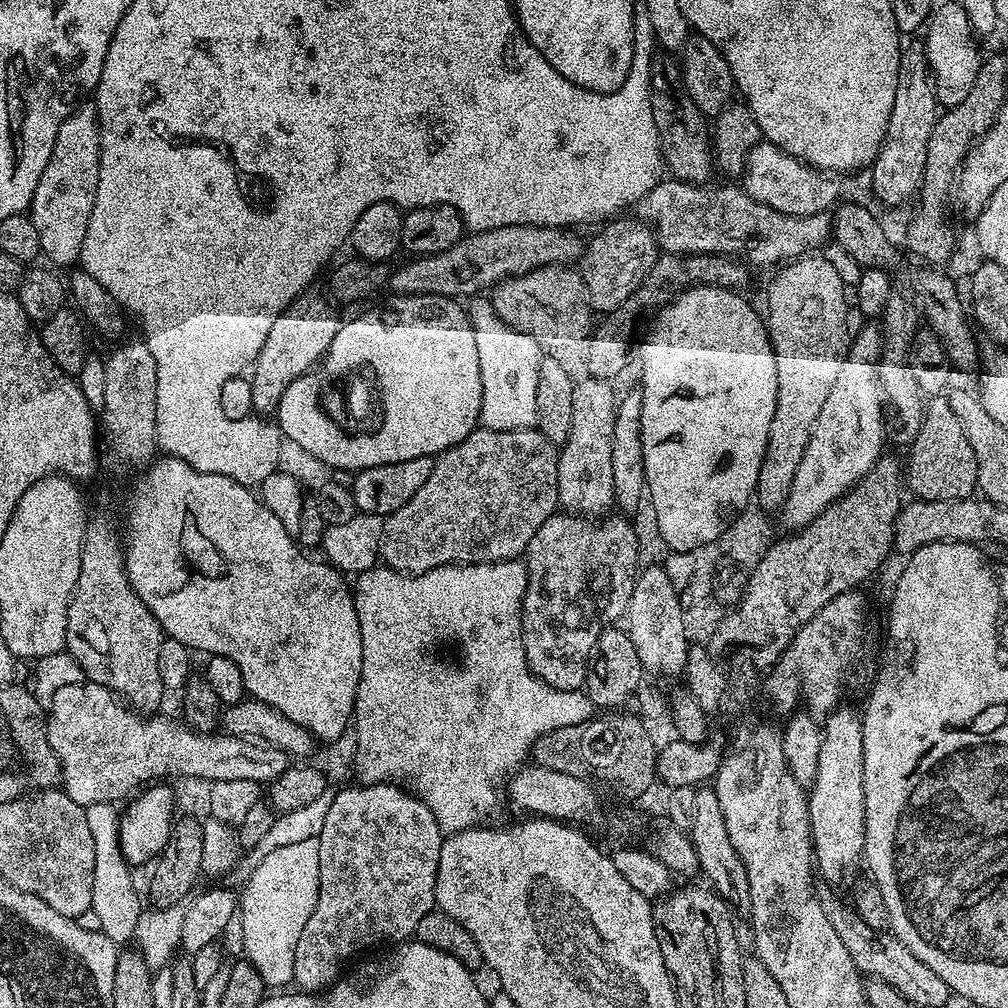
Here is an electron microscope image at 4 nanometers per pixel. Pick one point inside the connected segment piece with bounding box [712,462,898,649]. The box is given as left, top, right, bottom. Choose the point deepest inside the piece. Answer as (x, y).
(839, 548)

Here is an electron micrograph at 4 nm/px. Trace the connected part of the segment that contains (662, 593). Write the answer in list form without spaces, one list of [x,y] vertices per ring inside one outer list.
[[[663,566],[644,570],[637,575],[632,595],[627,597],[627,634],[647,671],[649,668],[660,676],[683,677],[690,647],[690,628],[686,623],[686,608],[681,593],[670,582]]]

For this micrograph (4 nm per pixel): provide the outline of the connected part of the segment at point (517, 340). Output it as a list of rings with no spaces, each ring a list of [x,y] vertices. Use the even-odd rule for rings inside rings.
[[[480,316],[480,340],[476,341],[479,372],[482,374],[481,425],[485,428],[511,431],[513,428],[531,428],[538,422],[537,386],[543,350],[533,333],[522,332],[508,323],[504,328],[492,316]],[[508,388],[524,388],[524,392],[508,392]]]

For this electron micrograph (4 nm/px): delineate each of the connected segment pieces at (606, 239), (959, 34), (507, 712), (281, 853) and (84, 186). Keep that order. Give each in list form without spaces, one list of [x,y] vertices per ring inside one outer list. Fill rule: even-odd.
[[[624,218],[605,223],[601,227],[605,228],[592,241],[587,241],[584,261],[584,272],[587,273],[592,296],[599,305],[610,306],[612,309],[617,308],[636,289],[638,273],[645,265],[653,264],[658,255],[656,233],[645,221],[639,218],[620,219]]]
[[[954,2],[954,4],[944,4],[941,8],[939,5],[934,15],[927,21],[927,28],[928,67],[934,77],[936,99],[938,102],[956,103],[972,83],[976,72],[976,55],[981,51],[976,44],[977,37],[974,35],[973,24],[963,5],[960,2]]]
[[[519,559],[495,560],[492,564],[444,564],[441,568],[415,574],[396,572],[393,568],[387,566],[373,566],[359,573],[355,580],[354,595],[358,622],[361,624],[362,642],[361,680],[358,682],[355,706],[357,717],[364,716],[367,712],[395,714],[411,710],[415,706],[417,697],[428,696],[428,692],[432,692],[432,700],[428,700],[428,704],[436,704],[436,696],[448,696],[448,692],[452,692],[452,696],[456,696],[456,692],[460,692],[460,688],[464,688],[464,684],[468,684],[468,688],[484,688],[484,684],[500,684],[500,676],[504,676],[504,672],[508,672],[508,668],[512,668],[512,680],[508,680],[508,684],[512,684],[512,692],[508,692],[508,696],[512,696],[512,700],[480,700],[480,712],[476,712],[476,708],[468,708],[468,712],[472,712],[472,716],[476,716],[476,720],[456,720],[456,716],[444,716],[444,720],[440,720],[440,728],[444,728],[444,732],[440,732],[440,756],[448,756],[448,760],[432,760],[432,776],[428,776],[428,780],[432,780],[432,784],[420,784],[420,787],[414,791],[415,795],[420,797],[425,806],[433,812],[440,831],[444,834],[475,828],[483,821],[480,820],[483,816],[490,815],[499,806],[500,791],[504,788],[504,779],[507,781],[509,777],[525,766],[526,761],[533,755],[536,743],[547,732],[553,732],[558,727],[586,723],[585,717],[589,713],[588,703],[585,703],[585,699],[581,699],[580,695],[560,695],[560,692],[549,691],[544,684],[537,683],[531,676],[528,676],[531,669],[528,668],[527,658],[524,656],[524,639],[522,638],[523,599],[524,591],[528,585],[528,570]],[[499,596],[505,596],[508,600],[516,601],[509,608],[500,608],[499,602],[496,601]],[[443,644],[453,644],[456,647],[456,652],[460,655],[460,664],[456,660],[451,660],[448,656],[435,656],[436,648],[442,647]]]
[[[314,837],[279,847],[247,873],[248,885],[244,893],[239,893],[238,913],[245,936],[243,955],[269,989],[280,990],[293,983],[294,950],[298,950],[298,938],[302,938],[302,930],[310,922],[310,914],[314,914],[318,902],[318,850],[319,842]]]
[[[81,103],[58,130],[50,162],[46,162],[42,178],[38,178],[38,190],[34,190],[30,209],[38,230],[43,259],[48,259],[52,264],[75,265],[80,259],[86,226],[90,222],[96,197],[101,155],[100,122],[96,119],[95,103]]]

